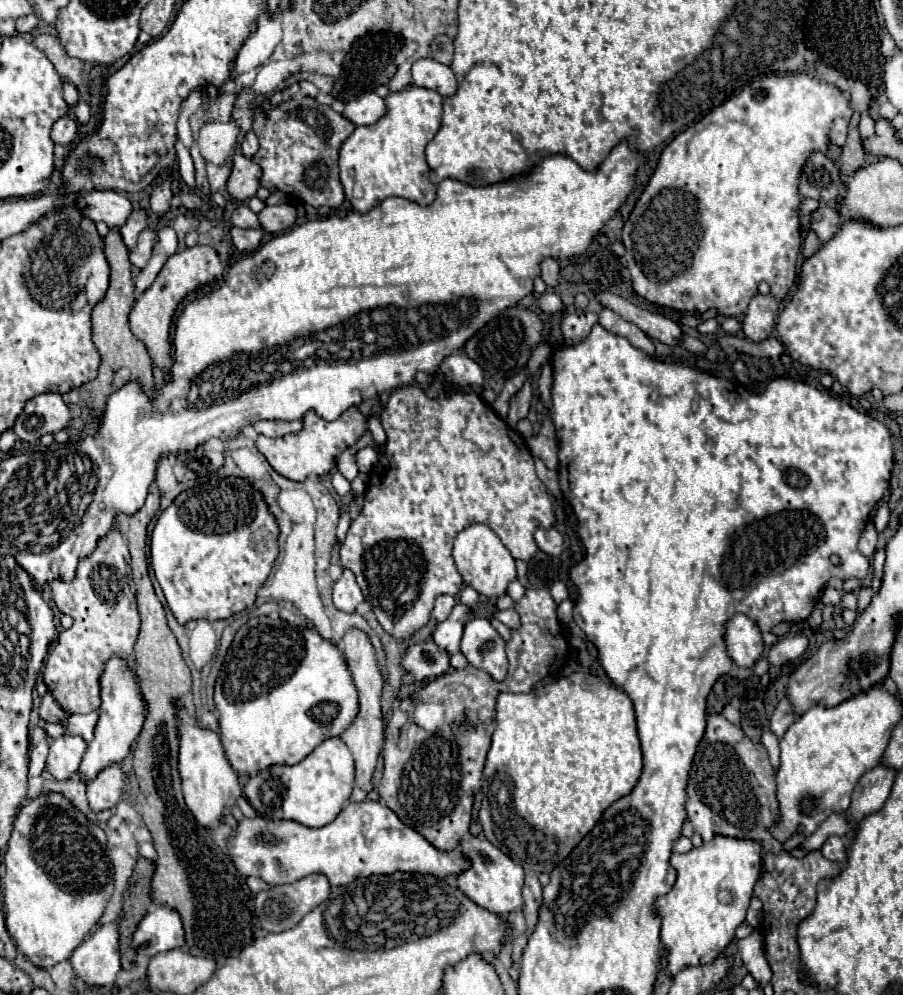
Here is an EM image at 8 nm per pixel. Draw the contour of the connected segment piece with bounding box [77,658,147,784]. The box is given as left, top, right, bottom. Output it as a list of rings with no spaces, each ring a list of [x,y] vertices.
[[[111,658],[105,666],[105,674],[101,680],[101,708],[99,708],[99,722],[95,726],[95,738],[89,742],[89,748],[83,756],[83,762],[79,766],[77,776],[89,784],[103,768],[121,762],[129,752],[131,744],[139,736],[145,720],[145,700],[139,694],[137,678],[131,662],[123,662],[119,658]]]

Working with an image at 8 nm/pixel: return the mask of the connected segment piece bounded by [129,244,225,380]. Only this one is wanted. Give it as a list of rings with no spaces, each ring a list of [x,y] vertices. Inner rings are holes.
[[[193,246],[193,248],[185,248],[177,254],[173,254],[163,270],[157,274],[153,286],[149,290],[145,290],[139,298],[137,298],[137,304],[129,316],[129,322],[131,322],[131,332],[145,344],[153,364],[163,372],[163,378],[169,380],[169,372],[171,372],[171,364],[173,364],[173,358],[171,358],[171,340],[169,340],[169,330],[171,330],[171,322],[173,322],[173,314],[179,306],[179,302],[195,292],[199,286],[205,286],[205,284],[211,284],[215,280],[219,280],[225,272],[225,266],[221,264],[217,252],[211,248],[211,246]]]

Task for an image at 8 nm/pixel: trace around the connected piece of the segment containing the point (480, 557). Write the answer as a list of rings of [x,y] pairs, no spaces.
[[[471,524],[461,530],[453,542],[453,560],[457,572],[463,576],[463,582],[475,588],[479,594],[489,598],[499,598],[507,592],[507,586],[515,580],[515,560],[511,552],[503,546],[499,536],[485,524]]]

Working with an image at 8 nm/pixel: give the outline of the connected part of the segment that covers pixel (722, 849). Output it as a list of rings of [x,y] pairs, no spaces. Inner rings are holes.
[[[713,836],[685,854],[671,854],[671,866],[677,870],[677,882],[655,906],[661,914],[661,942],[669,954],[667,974],[675,976],[687,966],[713,962],[733,940],[737,926],[745,920],[753,886],[761,872],[759,840],[739,840]]]

